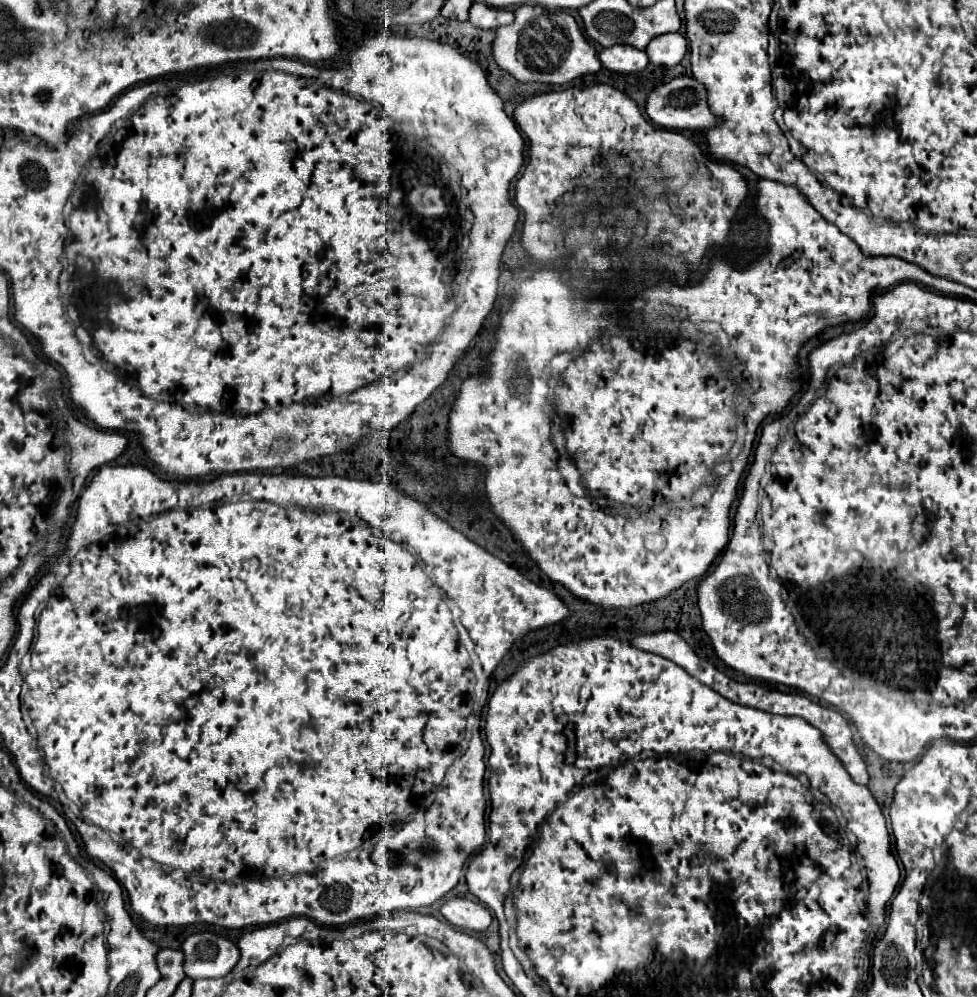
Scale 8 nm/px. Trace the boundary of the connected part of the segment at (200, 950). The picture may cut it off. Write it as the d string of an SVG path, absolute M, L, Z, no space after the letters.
M198 932L184 940L184 970L192 980L226 976L240 960L238 946L220 934Z

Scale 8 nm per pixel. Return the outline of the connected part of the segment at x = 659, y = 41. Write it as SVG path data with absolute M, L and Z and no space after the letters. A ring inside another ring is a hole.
M670 32L656 36L648 46L646 54L654 66L666 66L672 68L682 62L682 58L688 52L688 42L680 32Z

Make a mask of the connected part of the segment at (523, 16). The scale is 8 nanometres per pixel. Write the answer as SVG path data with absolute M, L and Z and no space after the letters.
M532 4L518 6L514 14L514 24L500 26L496 32L494 58L498 66L510 72L516 80L562 86L584 74L596 74L602 70L596 48L586 40L572 14L554 12Z

